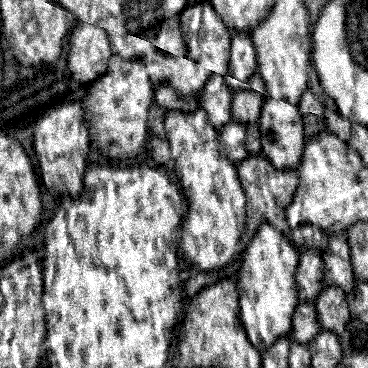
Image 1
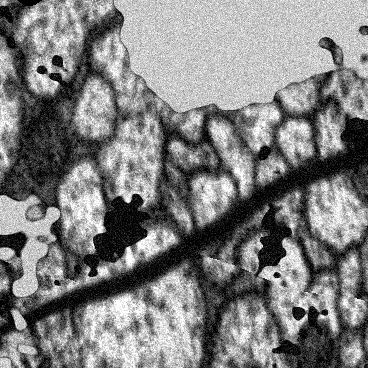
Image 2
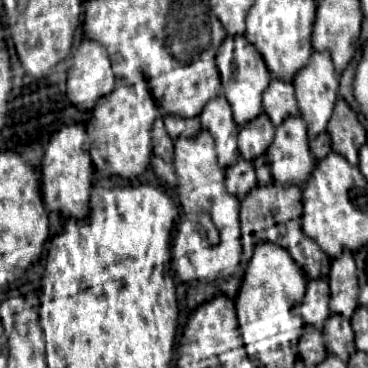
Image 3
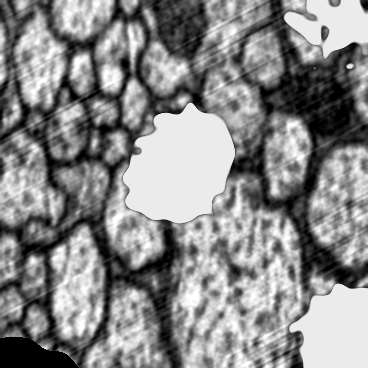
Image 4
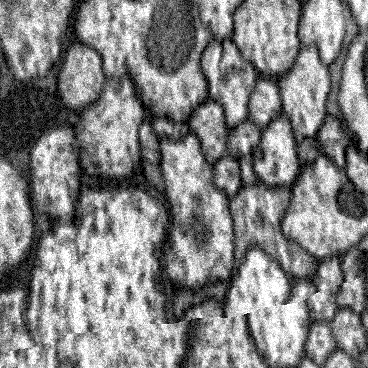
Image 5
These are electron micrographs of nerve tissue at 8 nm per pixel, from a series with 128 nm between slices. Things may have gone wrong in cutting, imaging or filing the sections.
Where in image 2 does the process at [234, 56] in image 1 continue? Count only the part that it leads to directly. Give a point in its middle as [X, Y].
[294, 140]

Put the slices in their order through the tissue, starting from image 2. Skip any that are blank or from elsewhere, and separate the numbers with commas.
2, 3, 5, 4, 1

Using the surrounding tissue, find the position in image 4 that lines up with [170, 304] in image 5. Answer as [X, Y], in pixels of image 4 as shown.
[162, 282]

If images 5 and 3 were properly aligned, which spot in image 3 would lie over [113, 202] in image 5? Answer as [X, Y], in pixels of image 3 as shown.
[124, 198]

